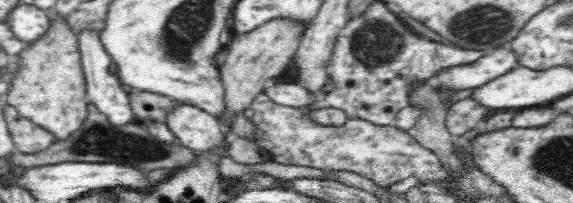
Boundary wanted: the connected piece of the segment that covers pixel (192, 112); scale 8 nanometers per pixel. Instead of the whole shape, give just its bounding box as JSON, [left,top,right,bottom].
[166,102,224,152]

